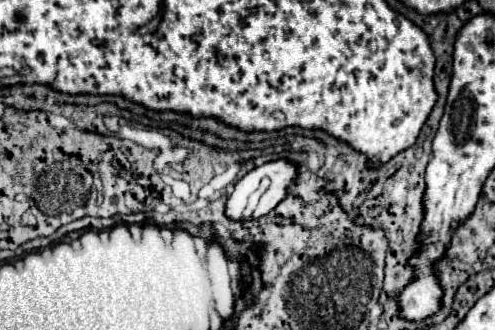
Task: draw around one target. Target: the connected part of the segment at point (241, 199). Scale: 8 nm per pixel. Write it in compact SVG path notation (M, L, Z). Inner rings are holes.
M273 160L267 164L261 164L257 168L253 168L251 172L247 172L237 184L233 194L227 200L227 216L233 220L251 220L251 218L261 218L265 214L269 214L277 204L281 204L281 200L285 200L289 186L295 184L297 180L297 164L289 162L289 160Z

